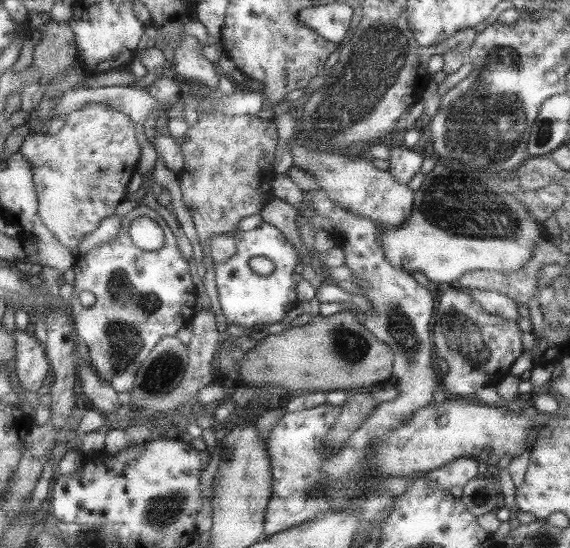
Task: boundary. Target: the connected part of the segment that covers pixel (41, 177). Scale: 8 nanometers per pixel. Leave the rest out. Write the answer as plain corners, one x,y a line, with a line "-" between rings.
91,103
86,104
84,107
72,111
70,115
66,115
64,118
64,125
58,130
57,133
44,134
30,132
24,139
20,150
18,151
34,169
34,186
36,186
37,195
39,198
39,215
46,225
46,228
52,232
52,235
56,237
56,240
60,242
66,249
72,249
75,251
77,247
83,242
83,239
94,231
98,230
106,222
111,222
111,218
114,217
114,211
120,203
126,201
128,197
128,187
132,181
132,175
134,175
138,169
138,162
141,159
143,147
140,145
139,139
136,133
136,123
132,121
129,115
124,112
118,111
116,108
105,103

